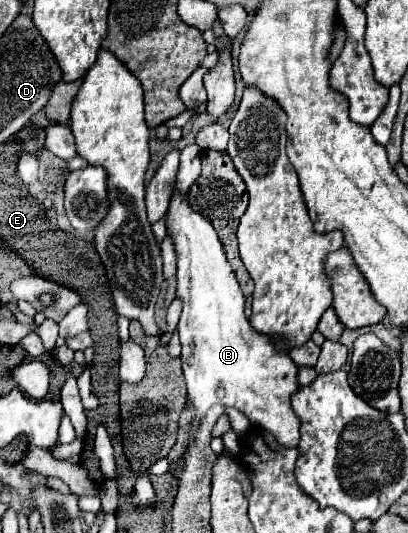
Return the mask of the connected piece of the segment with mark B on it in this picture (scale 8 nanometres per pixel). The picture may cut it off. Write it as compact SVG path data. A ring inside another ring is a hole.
M176 184L172 188L170 208L164 220L166 220L168 238L172 240L174 252L176 252L176 298L182 302L182 312L178 320L178 334L182 344L180 358L182 358L182 370L186 378L186 406L192 410L192 420L188 426L188 442L182 456L170 462L170 470L168 470L170 476L176 482L180 482L180 474L184 470L184 456L188 454L188 446L192 446L192 438L196 436L196 430L200 428L200 420L216 404L232 406L240 410L254 426L268 430L276 438L276 442L288 448L296 448L300 438L300 420L290 406L290 396L298 390L298 384L296 384L298 366L290 360L288 354L274 352L270 340L252 330L248 318L244 316L244 296L240 292L234 270L230 268L226 260L222 242L216 230L200 214L196 214L196 210L192 210L188 196L180 194Z

